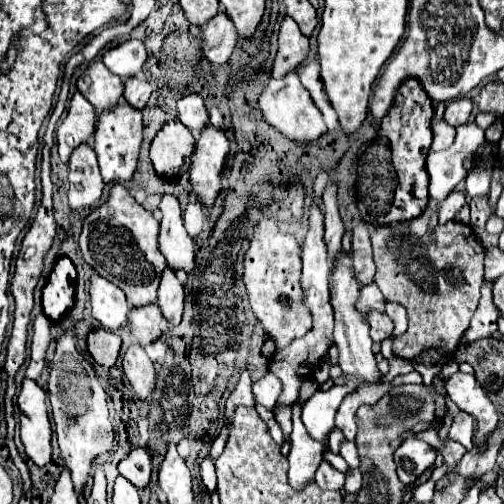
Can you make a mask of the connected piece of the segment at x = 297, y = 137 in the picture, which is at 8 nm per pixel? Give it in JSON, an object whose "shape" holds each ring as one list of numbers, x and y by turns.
{"shape":[[295,71,287,73,283,79,269,79,261,97,259,97,259,105,261,111,265,115,265,119,277,127,285,137,297,141,297,143,311,143,315,139,319,139,323,133,327,133,327,127,323,123,323,115,321,111,315,107,309,91,299,83,299,77]]}

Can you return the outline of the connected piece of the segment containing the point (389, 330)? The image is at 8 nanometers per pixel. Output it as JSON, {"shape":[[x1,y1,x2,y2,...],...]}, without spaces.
{"shape":[[367,311,367,319,371,325,371,337,375,343,383,343,393,335,393,321,387,315,381,315,377,311]]}

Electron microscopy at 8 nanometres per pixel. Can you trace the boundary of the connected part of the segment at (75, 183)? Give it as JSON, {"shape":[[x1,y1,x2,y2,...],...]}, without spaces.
{"shape":[[81,143,69,157,69,207,83,209,93,205,101,197,103,185,95,149,89,143]]}

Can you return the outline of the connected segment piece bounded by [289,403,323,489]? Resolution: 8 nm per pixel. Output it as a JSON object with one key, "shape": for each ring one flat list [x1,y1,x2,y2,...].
{"shape":[[293,405,293,431,291,431,291,453,289,453,289,483,293,489,301,489,313,481,313,475,323,461,321,443,311,439,301,421,301,405]]}

